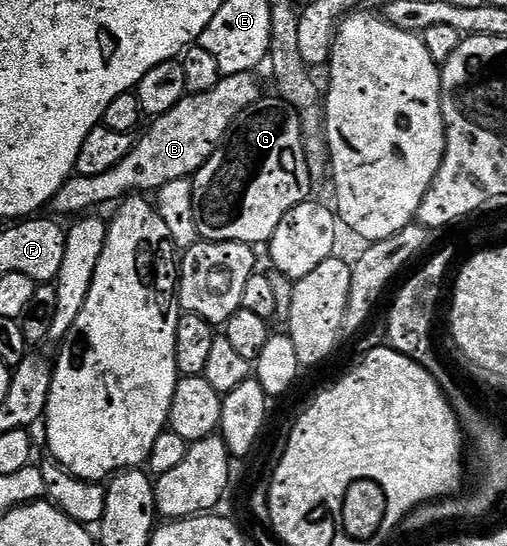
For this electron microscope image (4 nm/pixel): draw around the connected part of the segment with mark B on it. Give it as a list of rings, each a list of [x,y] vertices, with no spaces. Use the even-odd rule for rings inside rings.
[[[230,73],[222,76],[221,82],[211,91],[186,95],[178,105],[171,107],[171,111],[167,111],[162,117],[152,118],[150,125],[153,126],[145,134],[140,134],[136,138],[133,150],[121,162],[115,163],[110,170],[90,177],[74,175],[65,180],[63,187],[59,187],[59,191],[53,196],[51,209],[54,209],[57,213],[85,215],[90,211],[97,211],[100,205],[111,204],[110,206],[112,206],[130,195],[149,195],[158,189],[162,189],[167,183],[192,178],[208,163],[211,155],[222,142],[230,136],[235,122],[244,114],[245,110],[250,105],[255,105],[262,100],[263,93],[261,93],[260,87],[257,86],[255,78],[256,76],[253,73]]]

